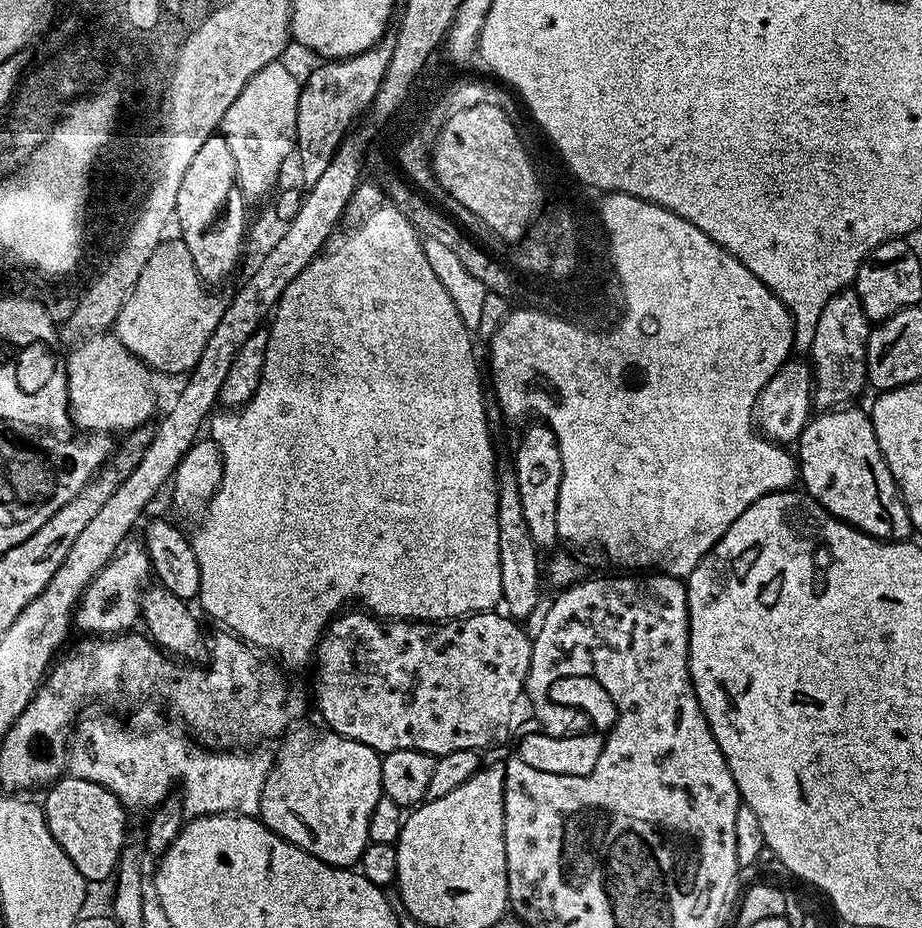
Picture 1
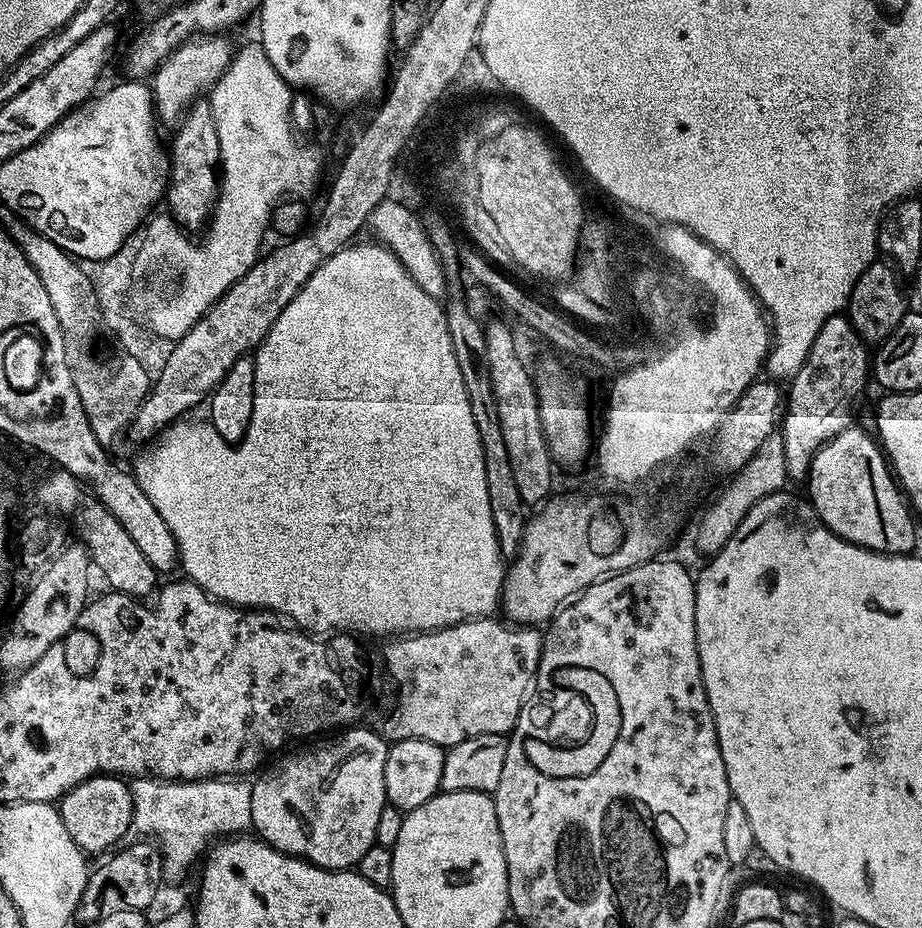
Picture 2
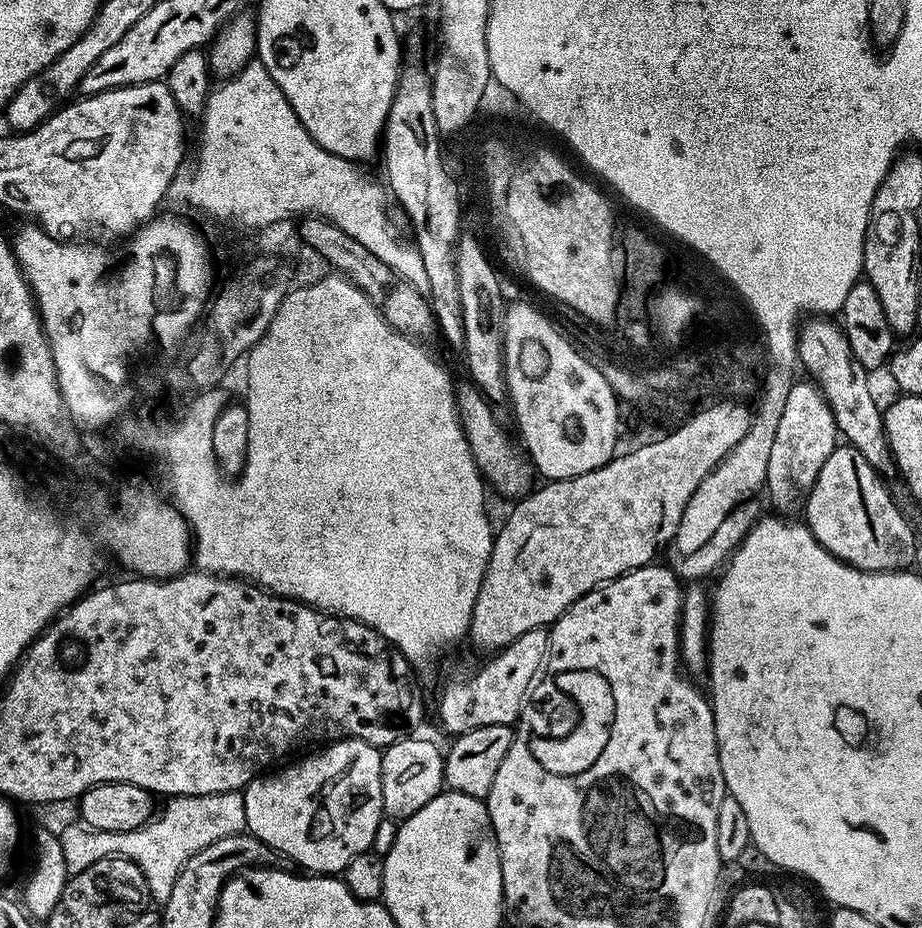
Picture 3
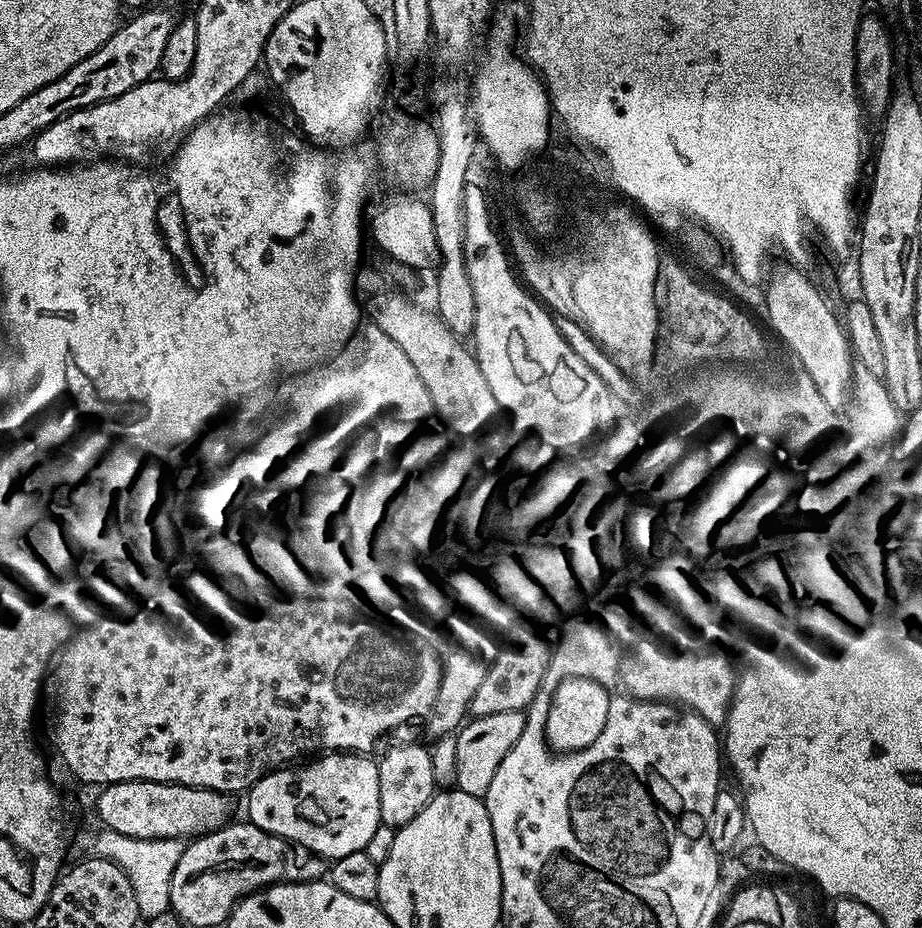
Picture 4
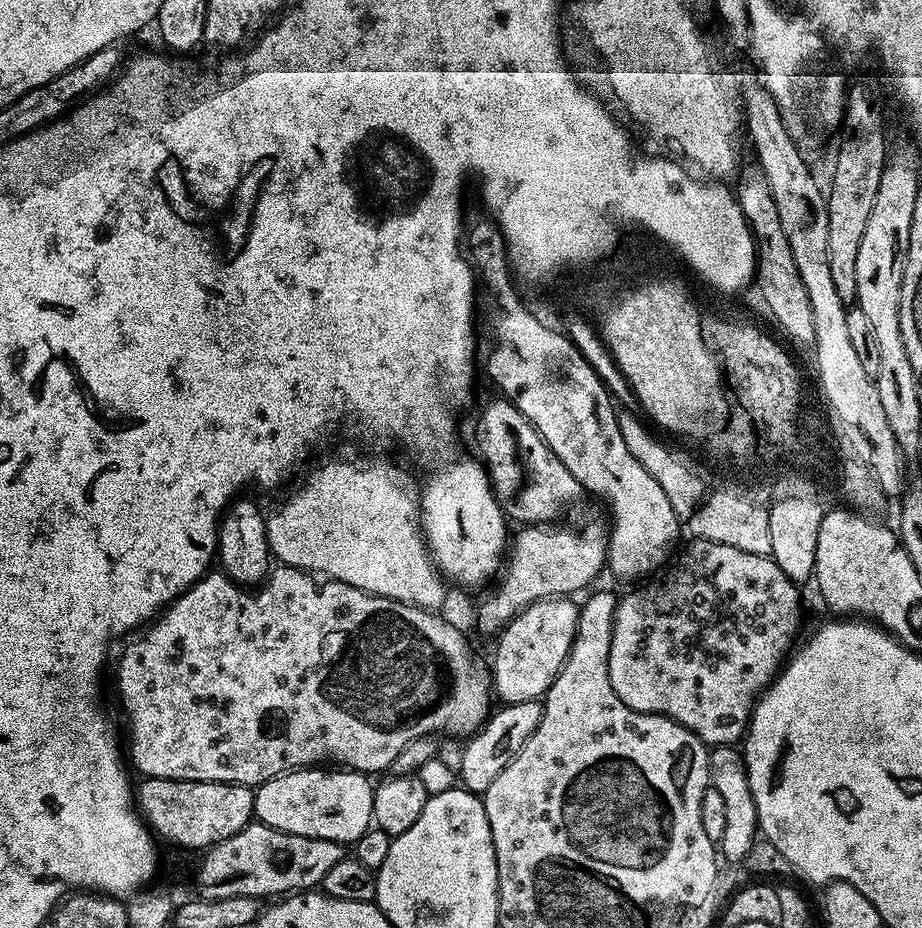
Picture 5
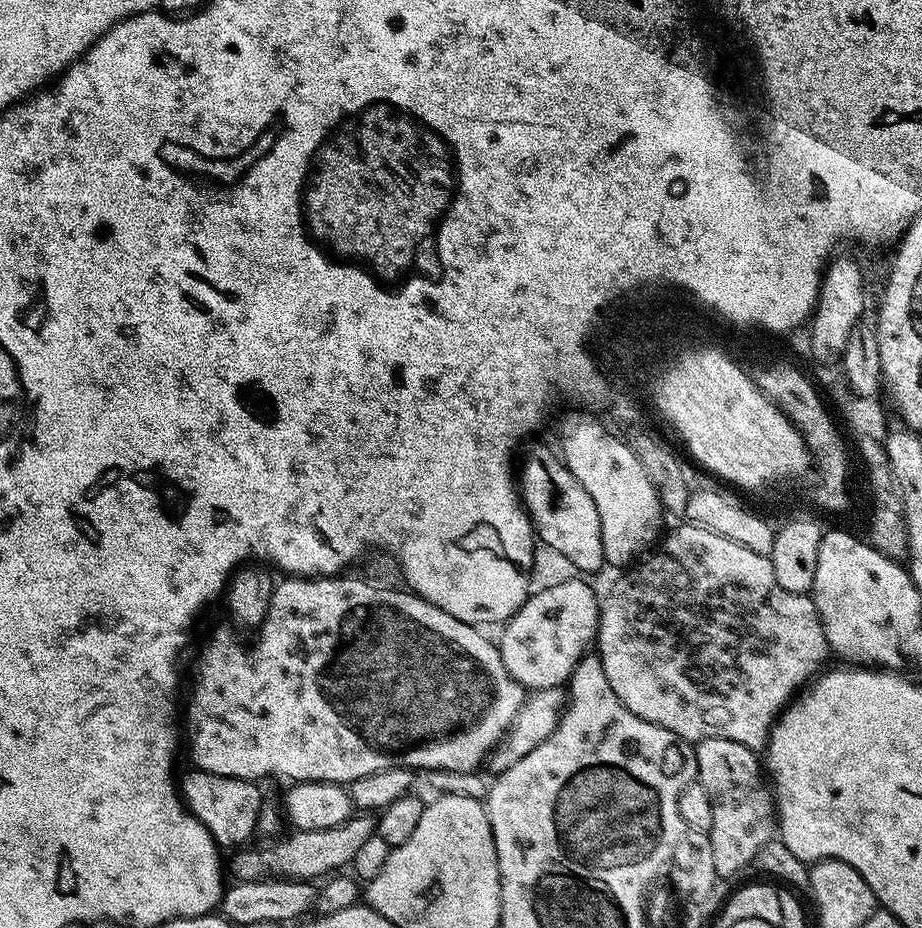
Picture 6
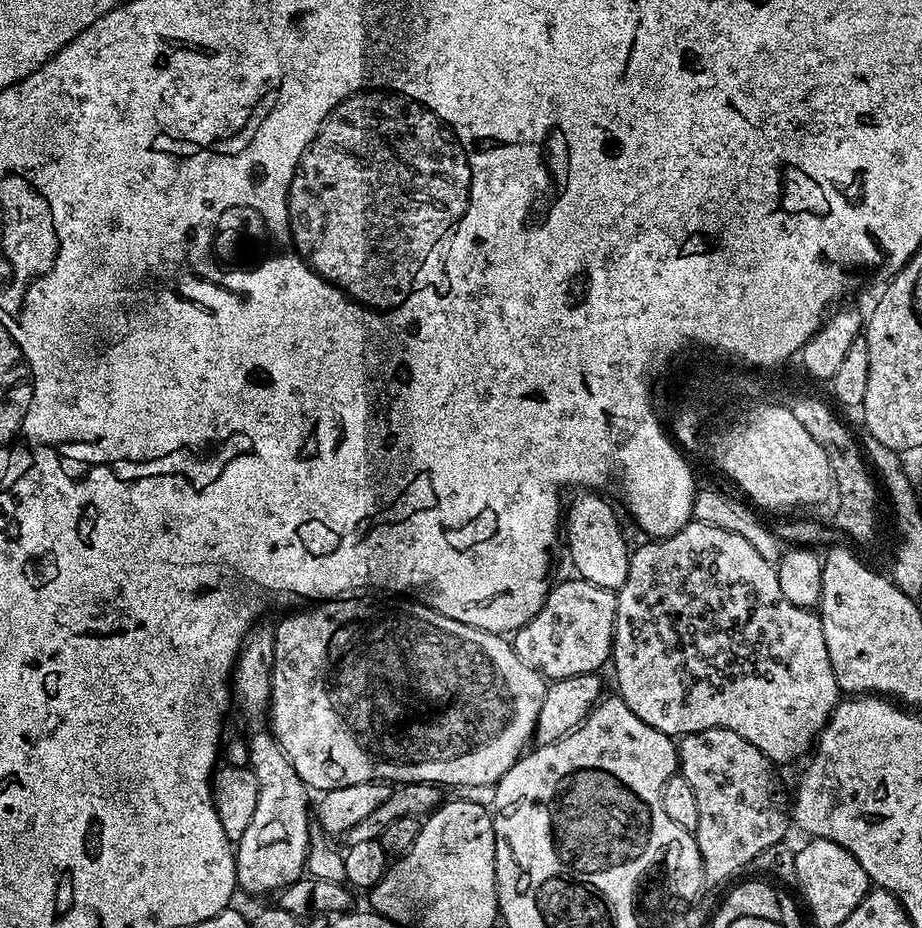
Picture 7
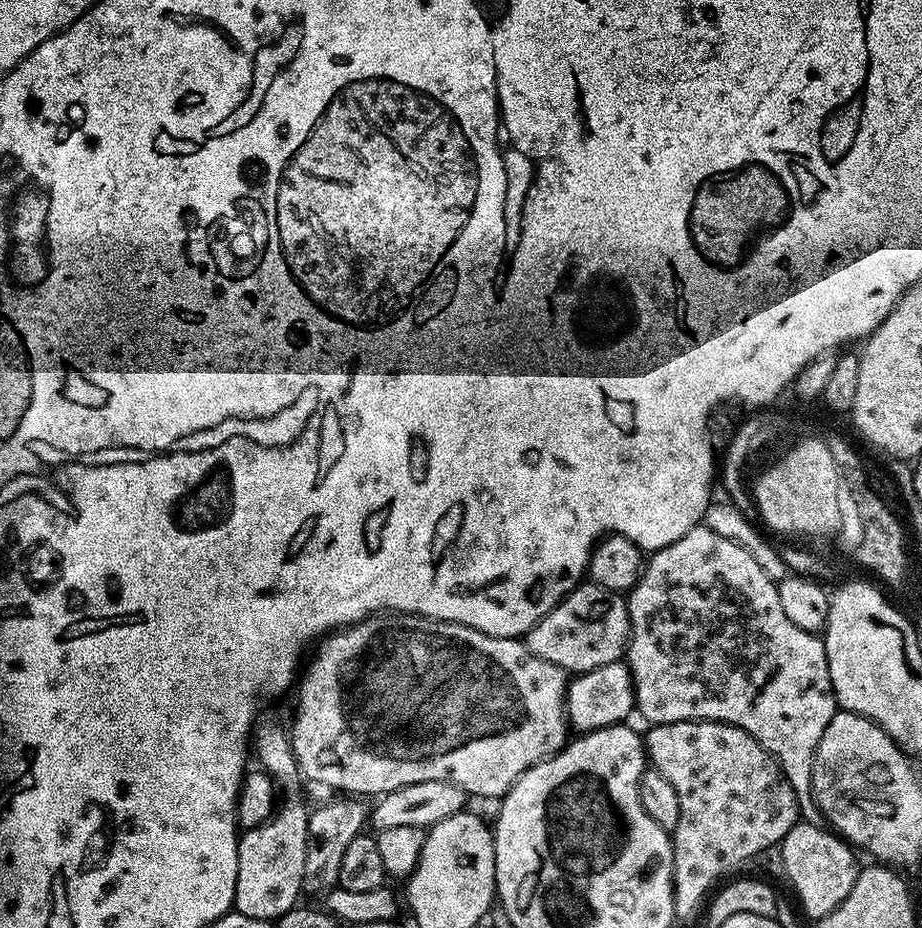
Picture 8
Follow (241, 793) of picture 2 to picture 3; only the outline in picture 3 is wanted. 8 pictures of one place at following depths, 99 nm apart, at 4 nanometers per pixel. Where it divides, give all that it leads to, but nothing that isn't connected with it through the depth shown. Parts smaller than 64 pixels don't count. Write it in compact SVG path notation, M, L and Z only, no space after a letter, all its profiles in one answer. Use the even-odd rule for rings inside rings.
M219 792L201 796L173 796L164 809L140 828L125 832L97 832L79 823L59 833L62 855L69 873L86 870L94 862L109 856L124 856L142 870L152 900L163 902L170 898L180 871L202 850L222 838L241 835L247 829L246 806L240 792Z

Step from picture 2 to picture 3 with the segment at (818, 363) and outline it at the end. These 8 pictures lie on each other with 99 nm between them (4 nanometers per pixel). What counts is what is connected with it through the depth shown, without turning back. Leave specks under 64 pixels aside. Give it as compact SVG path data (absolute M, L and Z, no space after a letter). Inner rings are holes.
M808 380L806 382L795 381L789 397L786 398L785 409L782 410L767 470L765 489L770 494L775 511L782 514L796 514L803 509L807 501L807 493L817 481L822 466L825 465L826 459L833 453L833 450L838 447L839 436L833 411L819 386Z

